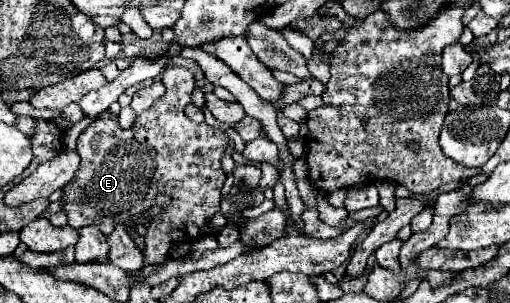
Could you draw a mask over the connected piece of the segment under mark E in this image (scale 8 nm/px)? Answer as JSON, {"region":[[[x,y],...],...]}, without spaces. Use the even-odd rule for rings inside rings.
{"region":[[[169,67],[161,75],[161,81],[167,89],[165,95],[129,129],[121,129],[118,119],[107,110],[79,135],[79,173],[63,193],[63,211],[69,217],[67,223],[75,229],[97,225],[105,235],[111,233],[117,223],[125,227],[133,223],[135,215],[145,213],[147,207],[155,203],[157,193],[171,195],[173,201],[147,229],[143,251],[147,265],[163,263],[169,247],[177,241],[193,241],[219,231],[209,225],[209,219],[219,211],[221,187],[225,183],[221,157],[229,145],[229,137],[221,129],[213,129],[205,121],[195,123],[183,113],[197,89],[187,67]],[[143,149],[147,149],[147,153],[183,153],[183,157],[143,157]]]}

